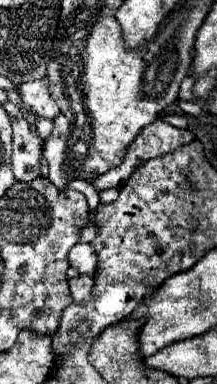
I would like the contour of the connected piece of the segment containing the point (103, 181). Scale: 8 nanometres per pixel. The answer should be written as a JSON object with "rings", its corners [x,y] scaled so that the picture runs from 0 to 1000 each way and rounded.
{"rings":[[[710,313],[700,323],[654,333],[654,344],[618,359],[599,385],[581,391],[562,427],[516,438],[488,453],[433,464],[424,484],[442,495],[479,495],[479,490],[516,490],[516,484],[544,490],[618,448],[618,438],[645,432],[664,417],[765,401],[765,396],[802,396],[839,375],[876,375],[894,359],[903,354],[885,339],[783,328],[756,313]]]}

